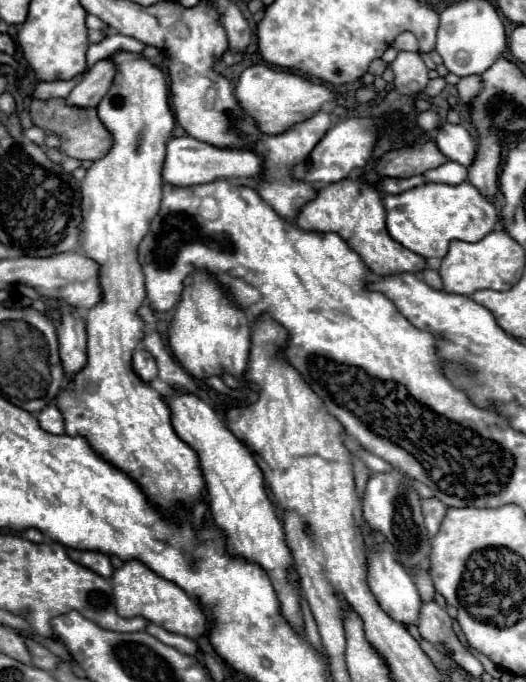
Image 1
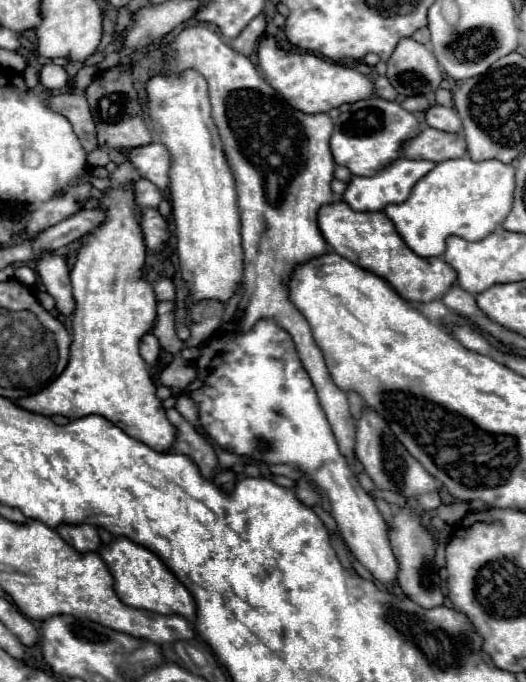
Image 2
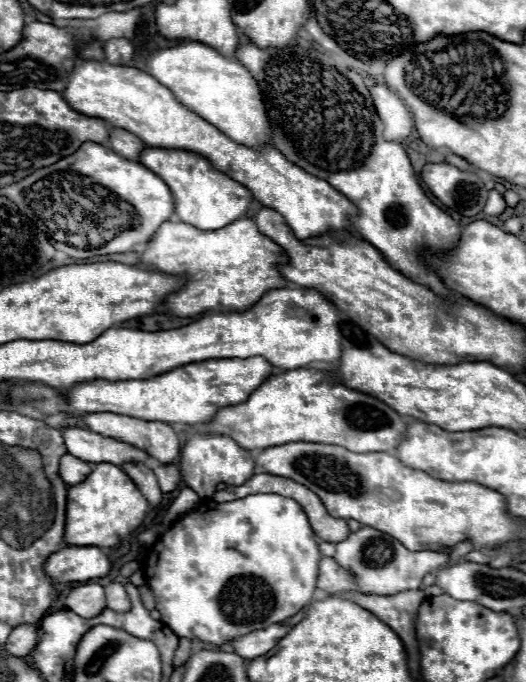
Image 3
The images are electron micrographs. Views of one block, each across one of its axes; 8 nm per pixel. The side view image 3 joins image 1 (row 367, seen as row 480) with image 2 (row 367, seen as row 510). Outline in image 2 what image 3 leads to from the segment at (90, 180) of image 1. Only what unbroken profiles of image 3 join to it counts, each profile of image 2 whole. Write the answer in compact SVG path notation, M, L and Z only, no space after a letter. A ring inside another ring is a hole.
M130 162L120 164L116 172L110 174L112 192L100 202L100 206L106 208L106 222L90 232L78 250L76 264L70 272L76 300L72 314L72 346L62 378L56 378L46 390L30 398L18 398L16 404L42 416L62 414L68 418L84 418L98 414L132 438L164 452L172 448L176 430L160 406L156 386L138 352L142 336L152 330L156 318L154 288L142 280L146 244L140 214L134 204L134 194L128 188L128 184L138 178L140 174Z

